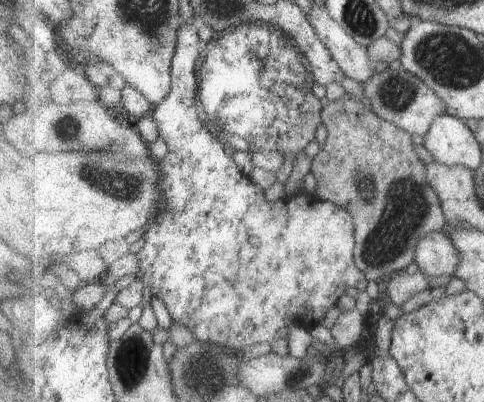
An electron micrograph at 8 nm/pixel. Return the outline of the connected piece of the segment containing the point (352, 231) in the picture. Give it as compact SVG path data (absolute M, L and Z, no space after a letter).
M197 16L189 23L184 23L177 30L176 52L172 61L172 90L170 96L161 102L151 116L157 125L159 137L168 148L165 158L157 161L161 168L161 190L163 190L163 206L159 214L155 214L149 226L145 229L145 242L143 248L138 252L139 276L143 282L151 289L152 293L161 299L172 318L172 322L184 325L195 334L195 337L203 342L216 346L226 347L233 352L240 353L243 348L249 348L253 344L263 342L269 345L287 339L289 336L289 326L291 322L297 324L321 325L325 320L327 312L331 308L338 306L339 298L345 295L349 288L358 291L366 291L370 284L367 276L358 268L354 258L356 247L356 225L349 210L339 207L334 203L313 197L309 193L297 192L291 197L277 201L269 201L266 190L255 186L249 176L245 176L241 168L235 164L232 156L225 152L223 141L214 132L206 128L205 120L201 116L201 105L198 101L198 68L199 60L202 56L202 39L200 38L201 25L196 20Z

